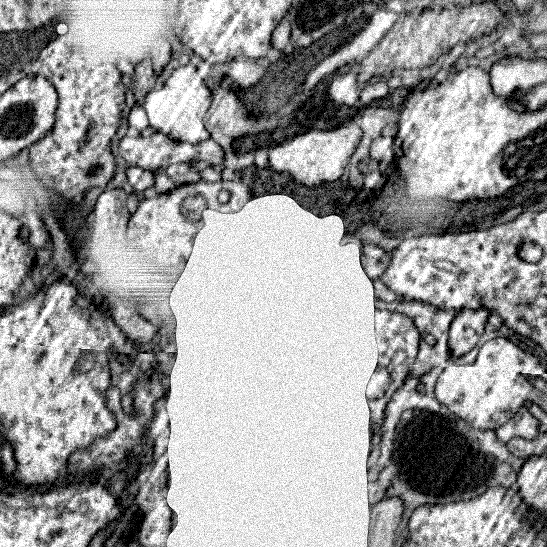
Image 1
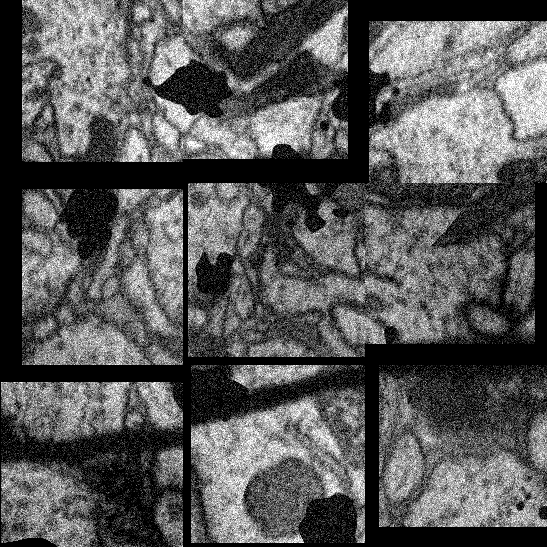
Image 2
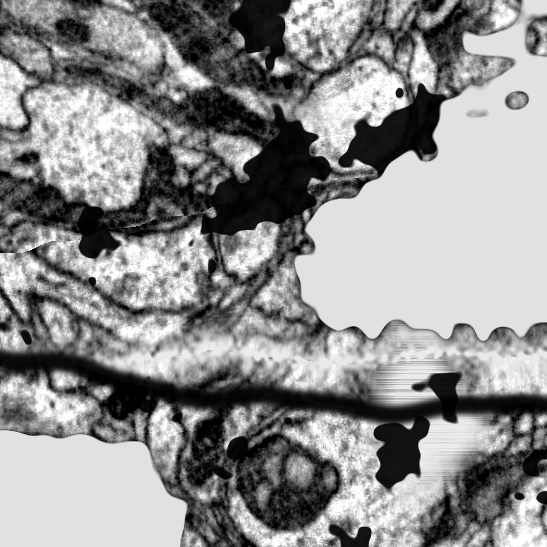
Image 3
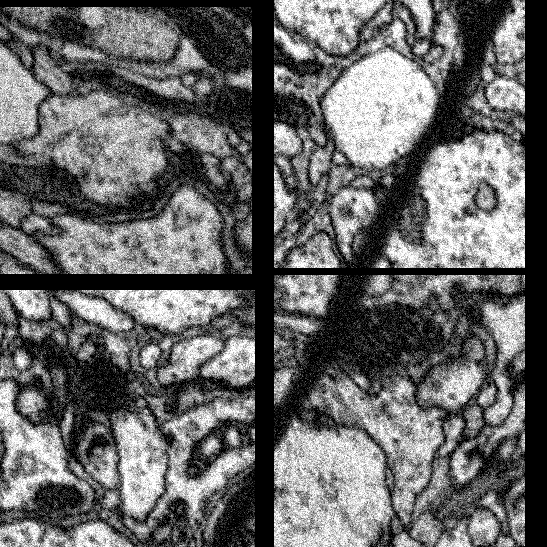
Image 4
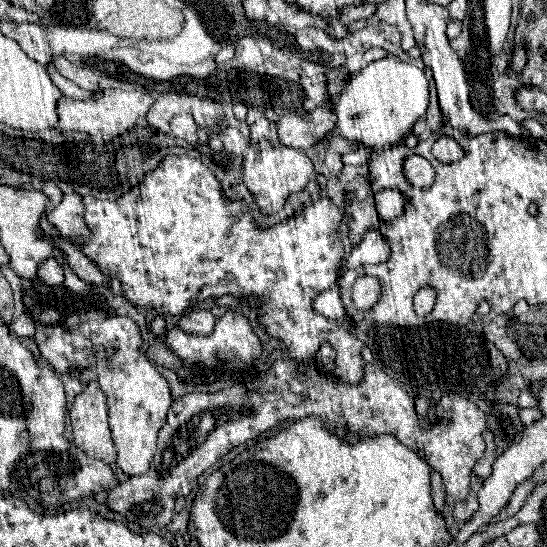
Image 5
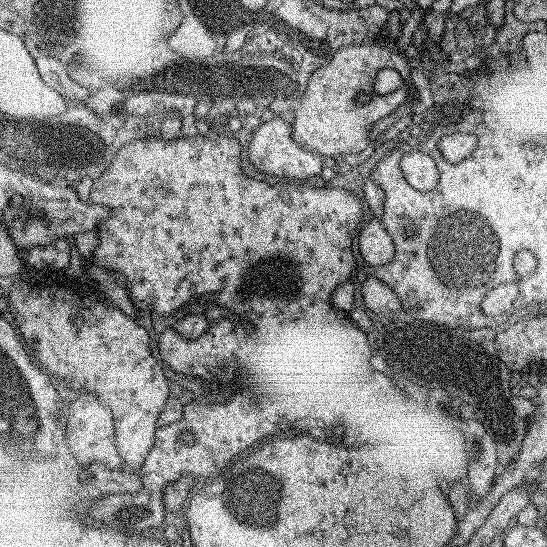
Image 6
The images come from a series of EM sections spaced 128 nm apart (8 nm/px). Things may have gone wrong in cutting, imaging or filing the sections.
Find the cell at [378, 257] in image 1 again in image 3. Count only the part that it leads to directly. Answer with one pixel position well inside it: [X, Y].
[219, 281]

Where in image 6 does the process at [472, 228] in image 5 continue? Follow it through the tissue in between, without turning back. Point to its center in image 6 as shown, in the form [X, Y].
[521, 191]

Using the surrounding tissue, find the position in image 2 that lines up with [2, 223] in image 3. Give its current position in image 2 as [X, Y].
[494, 234]

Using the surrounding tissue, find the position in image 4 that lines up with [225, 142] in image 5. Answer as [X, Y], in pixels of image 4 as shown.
[227, 161]

